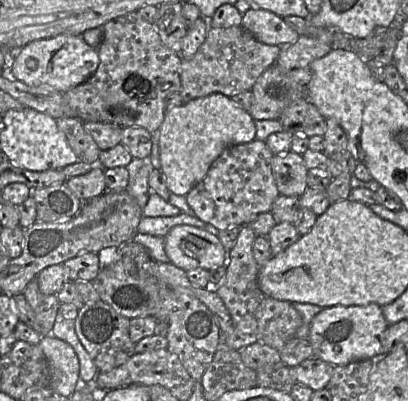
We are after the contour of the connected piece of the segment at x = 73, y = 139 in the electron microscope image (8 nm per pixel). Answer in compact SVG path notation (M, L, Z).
M63 117L56 120L59 129L65 134L68 144L76 154L78 162L99 161L101 149L84 129L82 120L77 117Z

